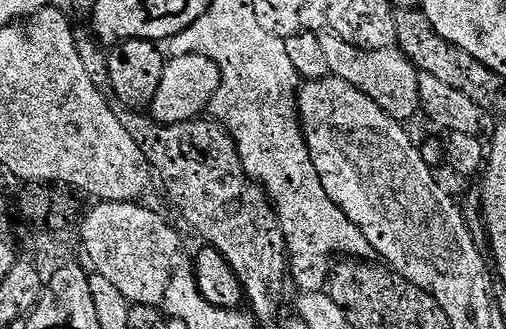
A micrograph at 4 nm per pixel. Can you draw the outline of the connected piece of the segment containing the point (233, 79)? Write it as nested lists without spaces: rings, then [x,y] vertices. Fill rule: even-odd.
[[[190,25],[185,31],[178,33],[170,40],[170,47],[172,47],[171,54],[173,56],[201,55],[202,57],[210,57],[210,61],[216,63],[216,67],[220,71],[220,87],[214,93],[214,97],[210,104],[211,118],[219,123],[225,131],[231,133],[233,141],[236,142],[236,148],[238,149],[240,160],[246,169],[246,173],[263,187],[264,191],[268,194],[269,199],[271,199],[273,205],[276,207],[276,212],[278,213],[280,224],[282,225],[284,240],[288,246],[291,282],[293,284],[296,282],[297,285],[300,286],[299,290],[301,292],[318,291],[327,284],[330,278],[330,272],[334,266],[334,260],[337,257],[355,257],[367,260],[369,256],[373,254],[373,249],[366,241],[362,229],[358,229],[358,225],[354,225],[354,221],[350,221],[350,217],[346,217],[346,213],[342,213],[342,209],[338,209],[338,205],[334,205],[334,201],[330,201],[326,189],[322,189],[320,174],[318,174],[314,169],[314,161],[310,155],[308,142],[304,140],[304,129],[300,118],[298,92],[302,86],[302,78],[300,79],[299,73],[296,72],[296,63],[292,60],[292,55],[288,52],[288,47],[284,43],[287,42],[285,42],[281,36],[270,33],[266,29],[262,29],[262,25],[257,25],[256,27],[195,27],[195,25]]]

